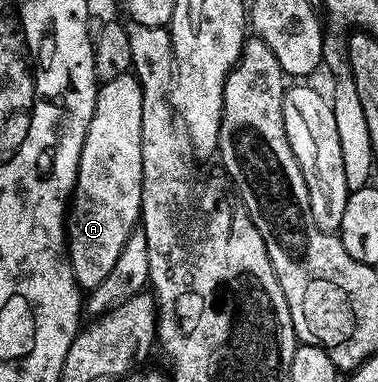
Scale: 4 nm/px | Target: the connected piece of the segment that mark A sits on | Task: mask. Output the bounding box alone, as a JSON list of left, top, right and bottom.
[65,74,143,290]

